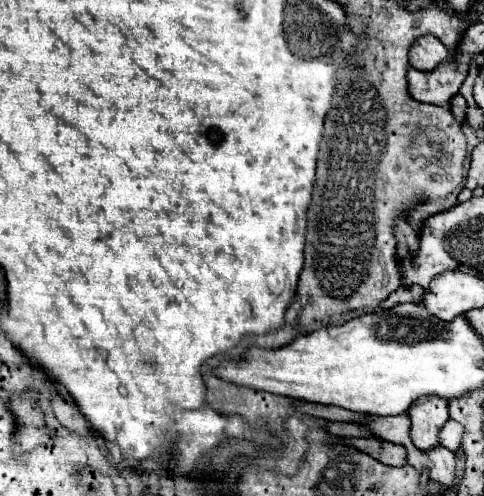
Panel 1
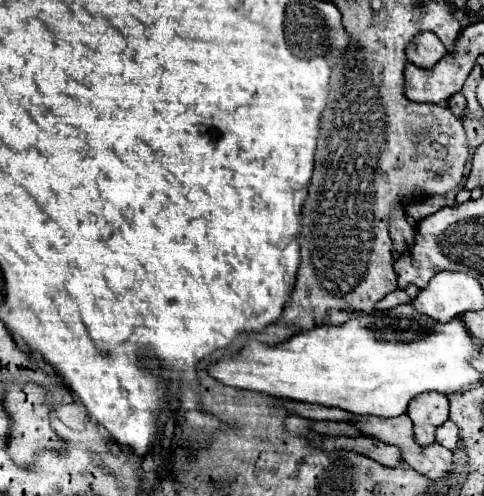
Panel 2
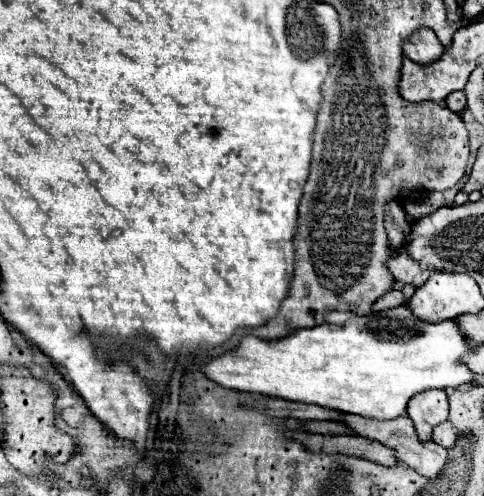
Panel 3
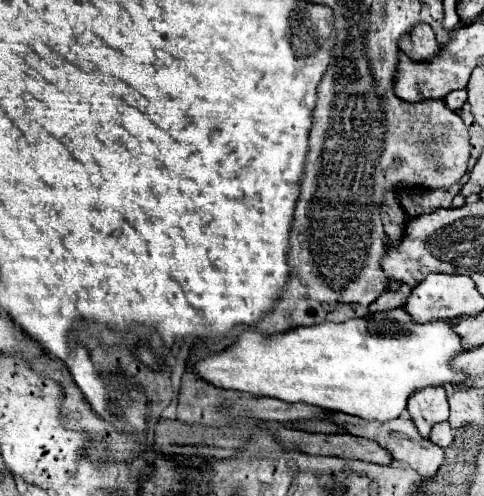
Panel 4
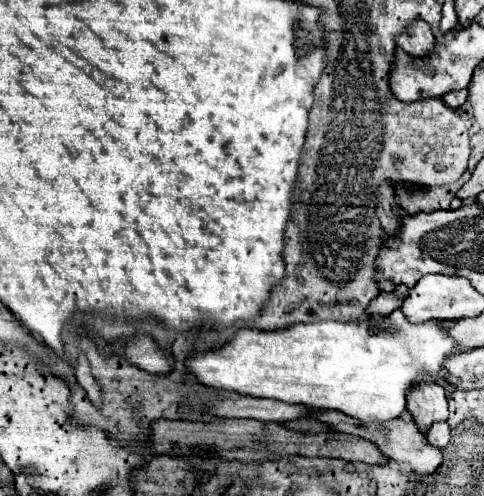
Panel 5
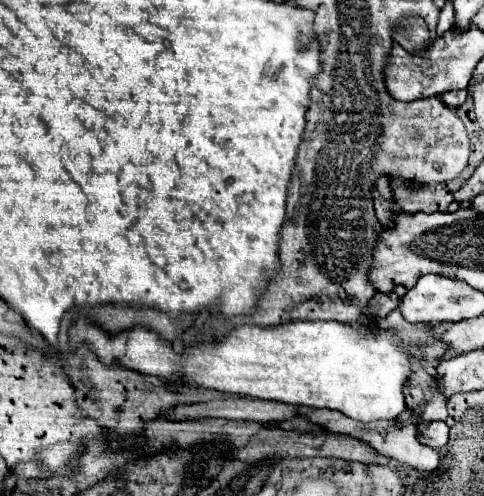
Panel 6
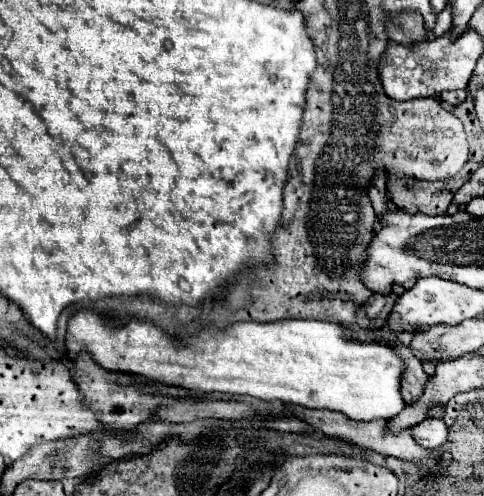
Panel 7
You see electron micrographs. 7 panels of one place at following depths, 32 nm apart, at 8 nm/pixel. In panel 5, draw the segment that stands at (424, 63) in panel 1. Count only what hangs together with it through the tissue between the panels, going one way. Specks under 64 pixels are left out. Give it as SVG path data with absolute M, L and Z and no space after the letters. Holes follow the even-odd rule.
M414 20L398 38L396 44L404 48L410 56L426 56L434 48L434 36L424 20Z

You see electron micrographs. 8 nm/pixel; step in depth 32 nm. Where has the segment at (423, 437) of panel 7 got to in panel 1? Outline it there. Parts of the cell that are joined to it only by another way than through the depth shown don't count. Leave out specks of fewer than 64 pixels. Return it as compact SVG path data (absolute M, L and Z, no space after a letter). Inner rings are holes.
M448 420L448 422L440 428L440 432L438 432L438 442L440 442L444 448L448 448L448 450L456 450L456 448L460 448L460 444L462 444L462 432L464 432L462 424L456 424L454 420Z

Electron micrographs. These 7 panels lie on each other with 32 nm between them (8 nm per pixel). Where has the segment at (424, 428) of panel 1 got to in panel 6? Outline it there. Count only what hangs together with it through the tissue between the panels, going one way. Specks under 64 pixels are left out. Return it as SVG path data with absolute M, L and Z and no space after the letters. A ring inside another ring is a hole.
M412 358L410 362L412 362L412 376L404 384L406 406L420 410L420 414L422 414L420 422L444 420L448 416L446 400L434 388L434 378L420 366L418 360Z

